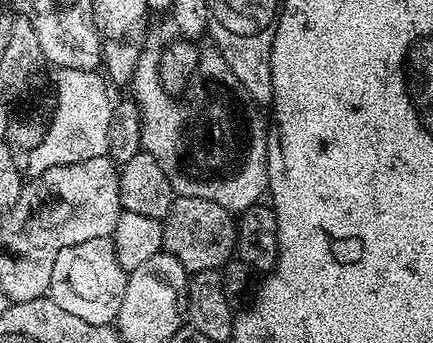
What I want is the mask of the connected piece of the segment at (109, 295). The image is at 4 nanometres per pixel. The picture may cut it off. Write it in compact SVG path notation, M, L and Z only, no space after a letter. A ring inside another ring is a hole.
M107 238L98 240L86 240L86 244L74 244L70 248L62 248L58 252L58 260L54 260L54 273L50 275L50 288L48 294L65 312L72 313L86 320L86 324L98 324L99 326L112 326L118 316L118 308L122 308L122 296L126 296L126 284L128 283L128 271L118 264L116 253L111 241Z

